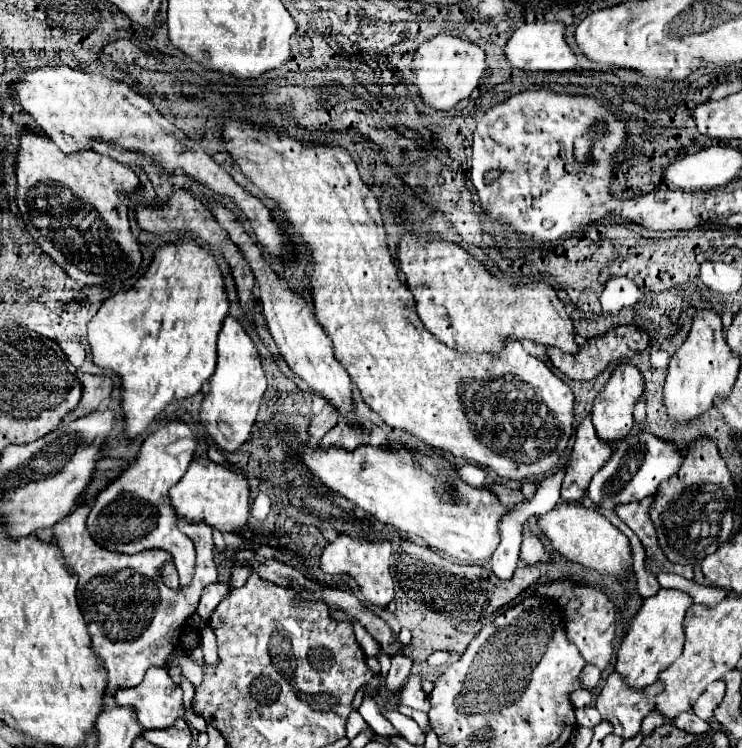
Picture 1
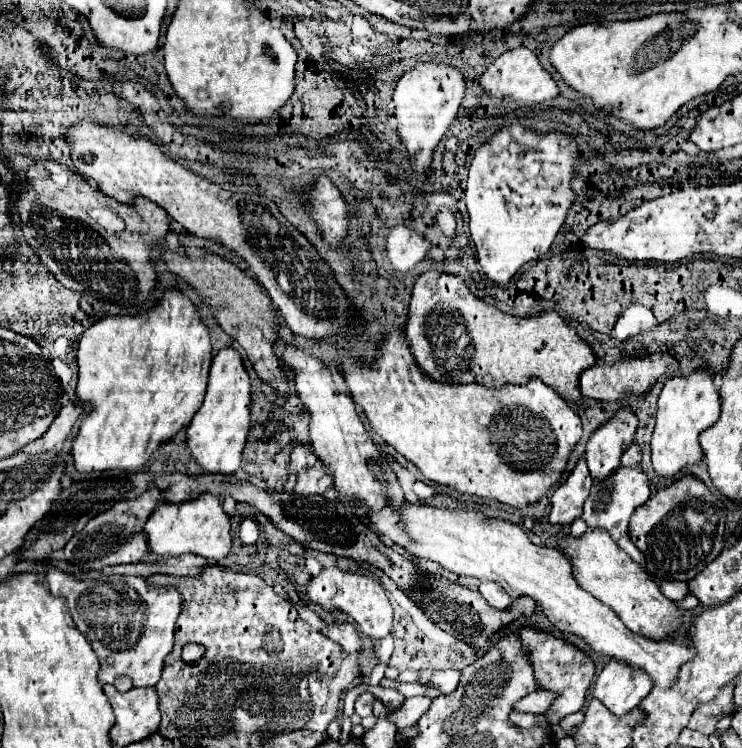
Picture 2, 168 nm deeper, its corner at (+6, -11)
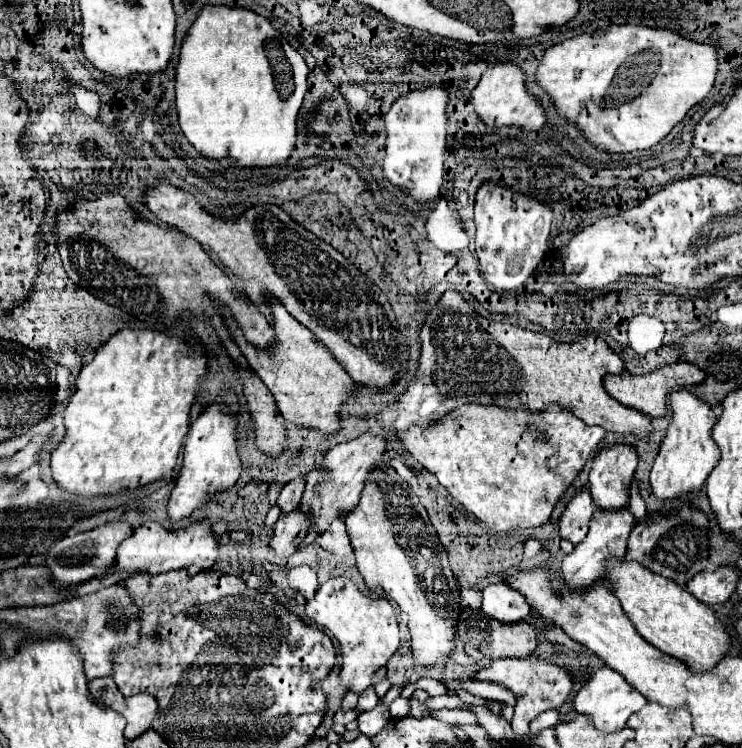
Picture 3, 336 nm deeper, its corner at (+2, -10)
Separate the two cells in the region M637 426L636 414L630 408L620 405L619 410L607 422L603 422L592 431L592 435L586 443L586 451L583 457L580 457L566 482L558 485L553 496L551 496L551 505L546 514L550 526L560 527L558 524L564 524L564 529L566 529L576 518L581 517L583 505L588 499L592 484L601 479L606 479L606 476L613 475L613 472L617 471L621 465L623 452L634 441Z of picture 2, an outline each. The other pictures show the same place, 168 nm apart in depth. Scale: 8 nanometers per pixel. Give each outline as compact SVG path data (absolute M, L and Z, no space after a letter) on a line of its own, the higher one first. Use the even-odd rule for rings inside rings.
M620 405L607 422L592 431L583 454L591 479L600 481L617 471L623 452L634 441L637 426L636 414L630 408Z
M580 457L566 482L558 485L551 496L551 505L546 514L548 524L556 527L560 527L558 524L564 524L566 529L576 518L581 517L584 502L596 481L591 479L586 457Z

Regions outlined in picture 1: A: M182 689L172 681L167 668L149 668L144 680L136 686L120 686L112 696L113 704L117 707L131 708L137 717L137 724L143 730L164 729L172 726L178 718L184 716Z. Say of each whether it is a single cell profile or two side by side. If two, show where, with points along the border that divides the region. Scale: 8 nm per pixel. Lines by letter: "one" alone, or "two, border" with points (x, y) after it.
A: one

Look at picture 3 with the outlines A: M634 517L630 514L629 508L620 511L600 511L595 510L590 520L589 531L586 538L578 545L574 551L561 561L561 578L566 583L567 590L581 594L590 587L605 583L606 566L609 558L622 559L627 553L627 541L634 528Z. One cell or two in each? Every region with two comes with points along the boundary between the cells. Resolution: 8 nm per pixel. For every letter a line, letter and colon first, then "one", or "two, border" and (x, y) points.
A: one

